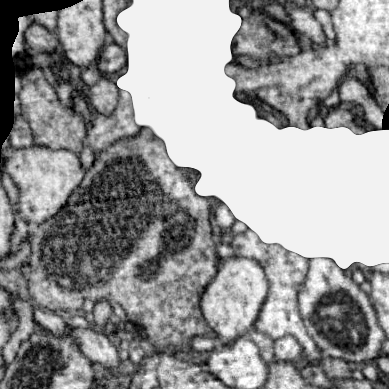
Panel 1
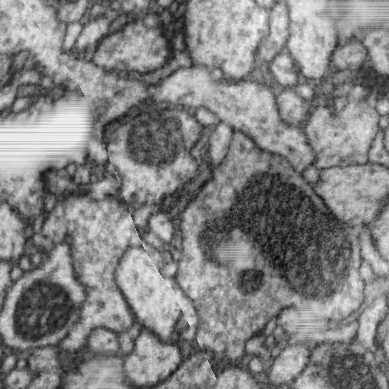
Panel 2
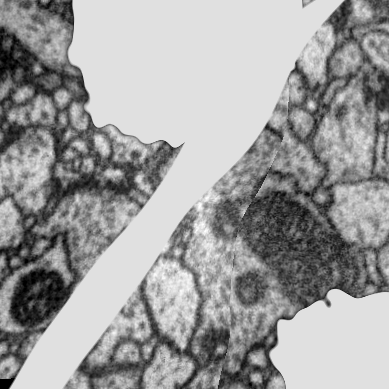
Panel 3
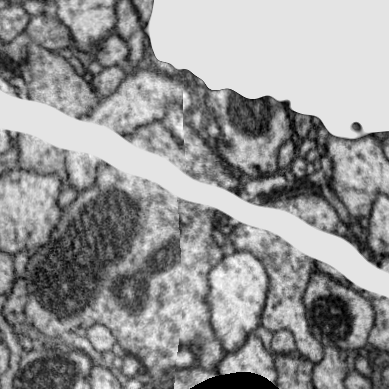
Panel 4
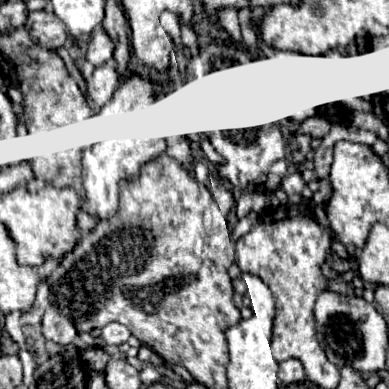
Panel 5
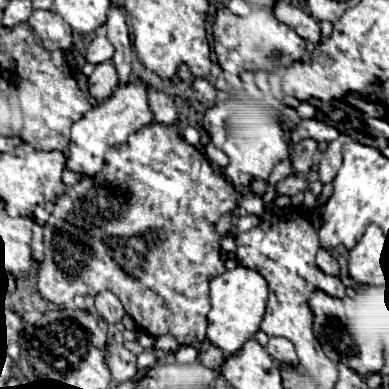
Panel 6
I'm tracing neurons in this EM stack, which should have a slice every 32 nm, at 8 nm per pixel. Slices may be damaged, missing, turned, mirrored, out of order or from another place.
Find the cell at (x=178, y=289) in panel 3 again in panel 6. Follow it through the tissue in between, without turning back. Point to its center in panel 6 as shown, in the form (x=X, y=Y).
(x=240, y=296)

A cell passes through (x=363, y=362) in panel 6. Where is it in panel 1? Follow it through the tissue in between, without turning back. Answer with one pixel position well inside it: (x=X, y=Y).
(x=341, y=318)

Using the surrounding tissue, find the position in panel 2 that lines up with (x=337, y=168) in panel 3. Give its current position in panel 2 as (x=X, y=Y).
(x=333, y=154)

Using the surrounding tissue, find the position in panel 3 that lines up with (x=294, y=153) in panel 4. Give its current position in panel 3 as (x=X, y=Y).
(x=93, y=148)

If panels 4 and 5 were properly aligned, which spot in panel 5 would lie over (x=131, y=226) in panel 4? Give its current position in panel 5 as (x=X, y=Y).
(x=153, y=253)

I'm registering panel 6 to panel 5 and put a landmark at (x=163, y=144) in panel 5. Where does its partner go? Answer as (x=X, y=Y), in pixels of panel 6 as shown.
(x=154, y=114)

